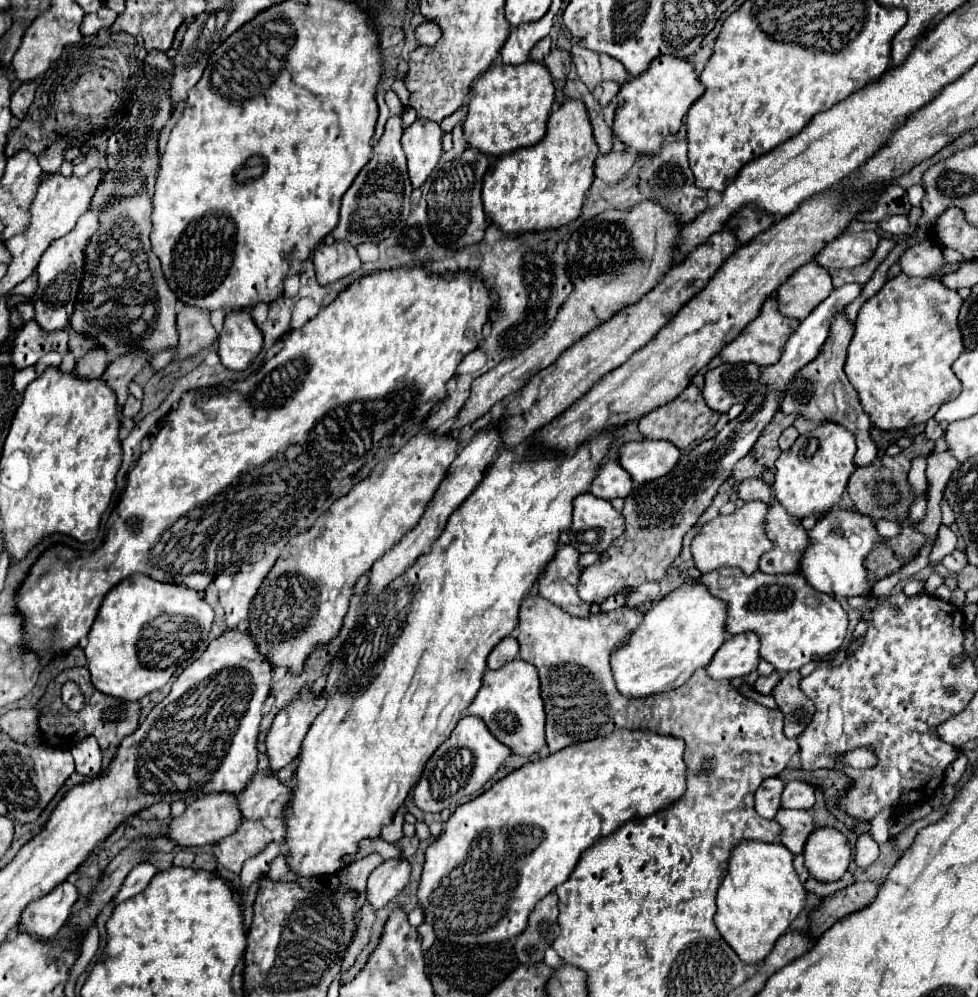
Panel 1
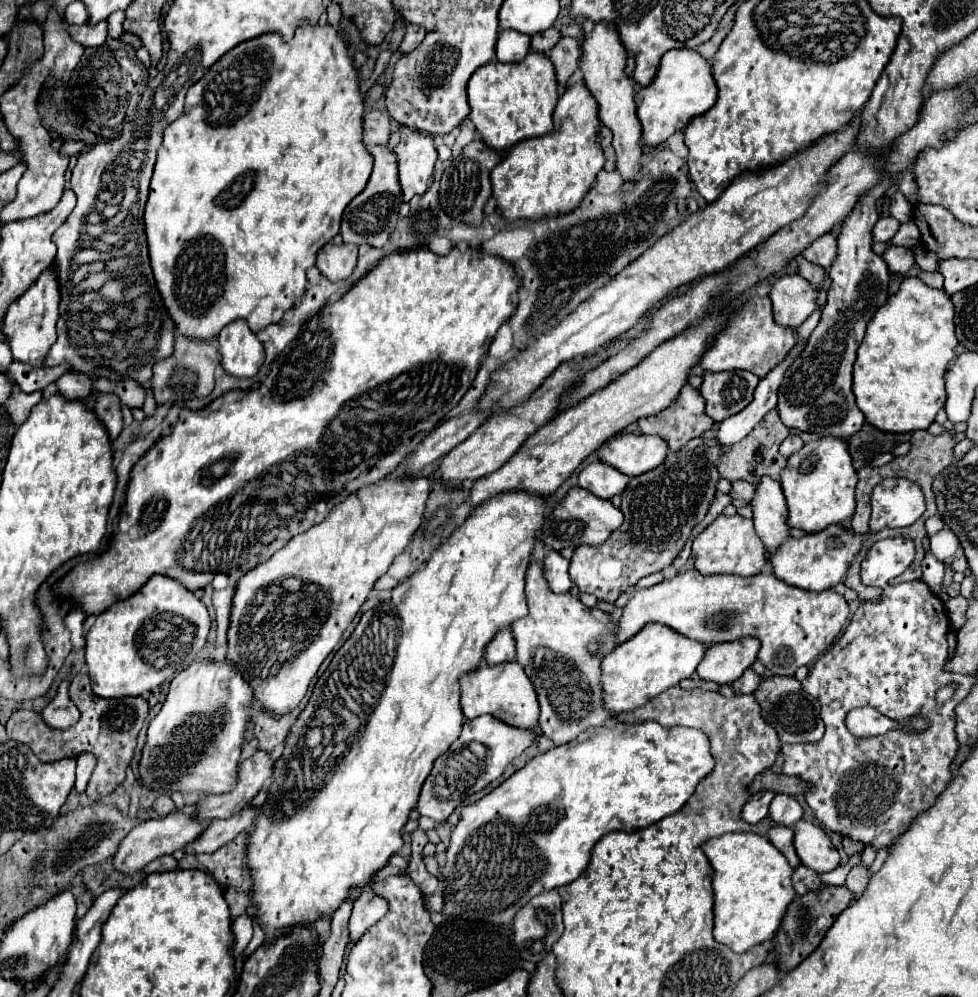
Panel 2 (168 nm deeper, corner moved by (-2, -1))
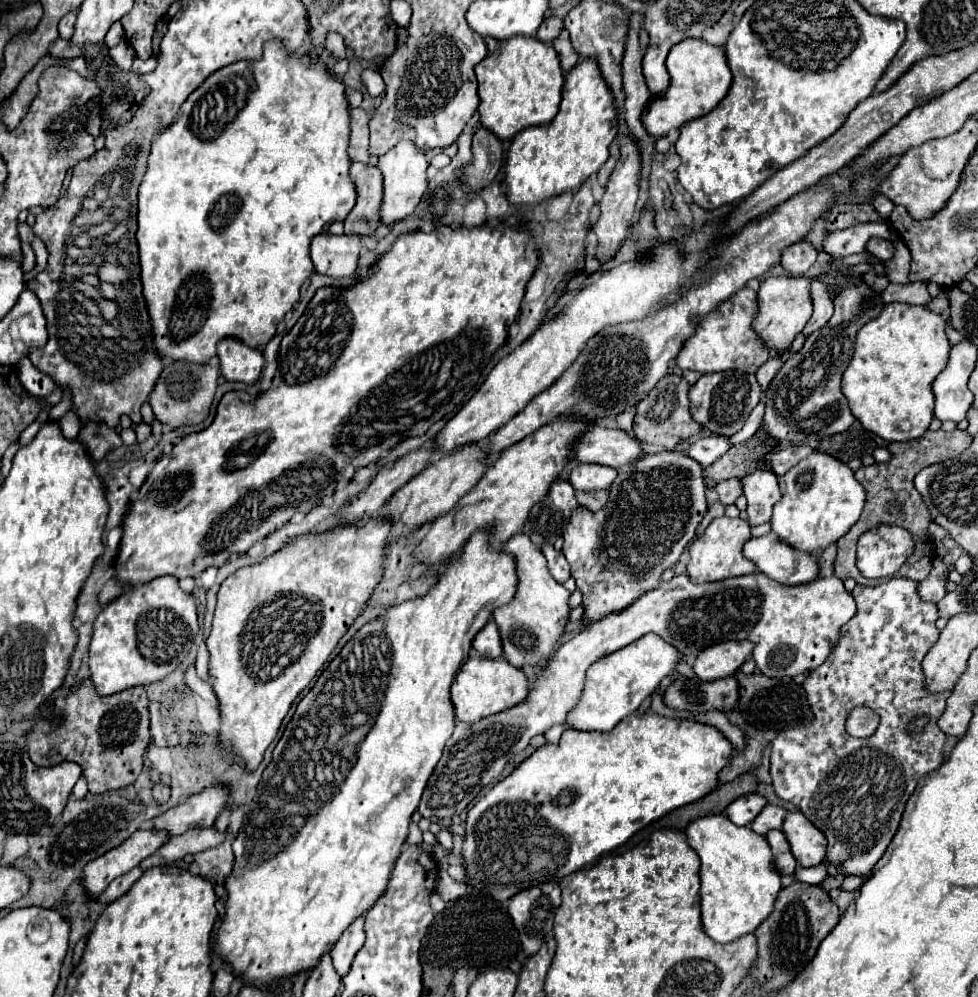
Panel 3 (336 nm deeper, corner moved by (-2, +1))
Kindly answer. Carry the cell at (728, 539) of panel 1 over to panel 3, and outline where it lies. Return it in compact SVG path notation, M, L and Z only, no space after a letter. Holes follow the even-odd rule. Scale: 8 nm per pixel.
M716 518L706 532L696 538L688 552L690 552L690 562L688 562L688 576L692 582L718 582L718 580L726 580L726 578L734 578L734 576L746 576L746 574L754 574L756 566L754 562L746 560L742 556L742 544L750 538L750 524L742 518Z

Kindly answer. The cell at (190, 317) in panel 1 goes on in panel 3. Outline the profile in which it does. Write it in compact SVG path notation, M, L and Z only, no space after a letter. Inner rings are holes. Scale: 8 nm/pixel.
M168 362L166 368L160 374L160 380L150 394L150 406L156 414L156 418L170 426L172 430L180 426L200 424L208 418L212 398L216 394L216 378L218 378L218 364L188 364L188 362Z

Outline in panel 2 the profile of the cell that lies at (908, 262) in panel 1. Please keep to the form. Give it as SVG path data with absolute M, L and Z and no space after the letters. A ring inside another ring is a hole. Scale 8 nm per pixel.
M890 246L882 258L886 260L890 272L896 272L896 274L908 274L910 268L916 264L914 262L914 252L908 250L908 248L900 248L900 246Z

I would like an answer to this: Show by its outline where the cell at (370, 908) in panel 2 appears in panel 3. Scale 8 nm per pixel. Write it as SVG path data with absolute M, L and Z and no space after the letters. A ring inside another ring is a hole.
M360 916L358 920L354 920L354 924L350 924L350 928L340 936L340 940L334 944L330 956L332 956L332 964L334 970L338 972L340 978L344 978L350 970L350 964L356 956L356 952L362 948L364 944L364 916Z

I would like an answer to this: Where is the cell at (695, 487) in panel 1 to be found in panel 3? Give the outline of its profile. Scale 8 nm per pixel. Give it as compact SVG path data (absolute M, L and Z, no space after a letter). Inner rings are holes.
M664 450L664 452L656 452L656 454L644 454L644 456L640 456L634 464L622 468L622 472L618 470L616 480L614 480L612 486L610 486L610 498L608 498L608 502L604 504L604 508L600 508L598 512L592 512L592 510L588 510L588 508L584 508L584 506L574 508L574 514L570 514L570 522L566 524L566 530L564 530L564 534L562 534L562 538L564 538L564 548L562 548L562 552L564 552L566 560L568 560L568 564L572 566L572 578L576 580L576 588L582 592L582 608L584 608L582 618L584 618L584 624L598 622L598 620L602 620L606 614L614 614L614 612L618 612L618 610L624 610L626 606L630 606L630 602L634 602L634 598L646 594L646 590L654 590L654 588L660 586L660 576L662 576L662 572L668 570L668 568L672 568L672 566L678 562L678 558L682 556L684 548L686 548L688 542L694 538L700 520L702 520L704 514L706 514L706 496L704 496L704 494L706 494L706 486L704 486L704 476L702 476L702 472L704 472L704 468L702 468L698 462L694 462L690 456L682 454L682 452L668 452L668 450Z

